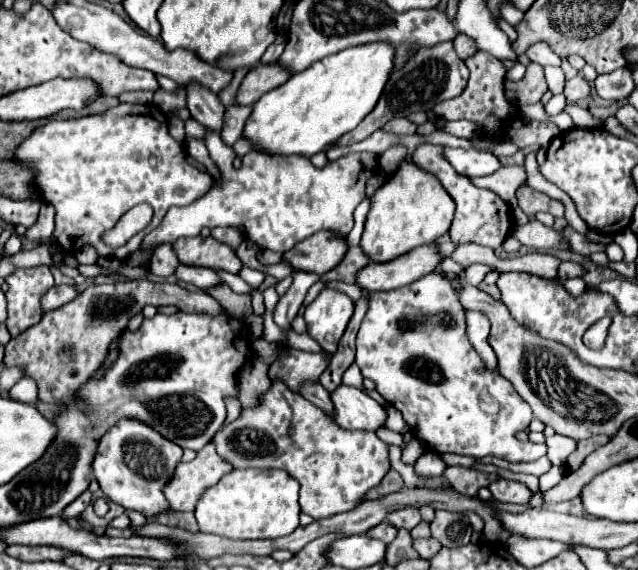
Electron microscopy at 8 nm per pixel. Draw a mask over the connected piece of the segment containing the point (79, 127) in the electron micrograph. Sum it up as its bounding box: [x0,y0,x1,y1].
[16,104,214,258]

